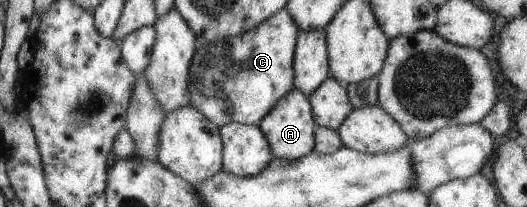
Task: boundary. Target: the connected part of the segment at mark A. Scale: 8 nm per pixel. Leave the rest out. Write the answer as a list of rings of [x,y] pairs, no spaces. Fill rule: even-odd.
[[[292,87],[270,110],[269,114],[257,125],[263,134],[265,141],[269,144],[272,158],[283,158],[284,160],[296,160],[314,149],[314,121],[311,115],[309,98],[301,90]]]

